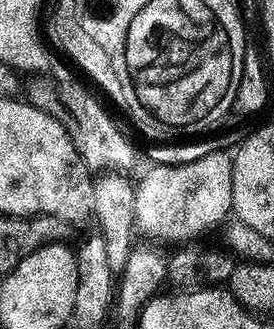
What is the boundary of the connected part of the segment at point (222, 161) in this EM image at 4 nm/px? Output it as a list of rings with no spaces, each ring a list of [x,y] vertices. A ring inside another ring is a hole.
[[[218,150],[185,165],[153,166],[150,169],[141,181],[136,181],[133,190],[138,233],[146,232],[163,240],[193,240],[217,223],[220,225],[232,213],[233,158],[228,151]]]

